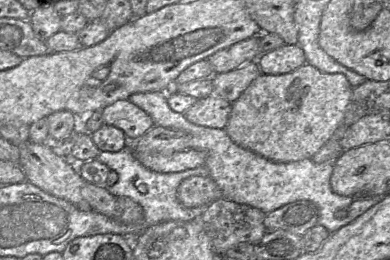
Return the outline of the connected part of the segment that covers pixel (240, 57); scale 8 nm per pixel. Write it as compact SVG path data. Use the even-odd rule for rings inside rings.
M255 35L209 56L207 60L213 69L213 73L229 72L247 62L257 61L260 55L259 42L260 35Z

